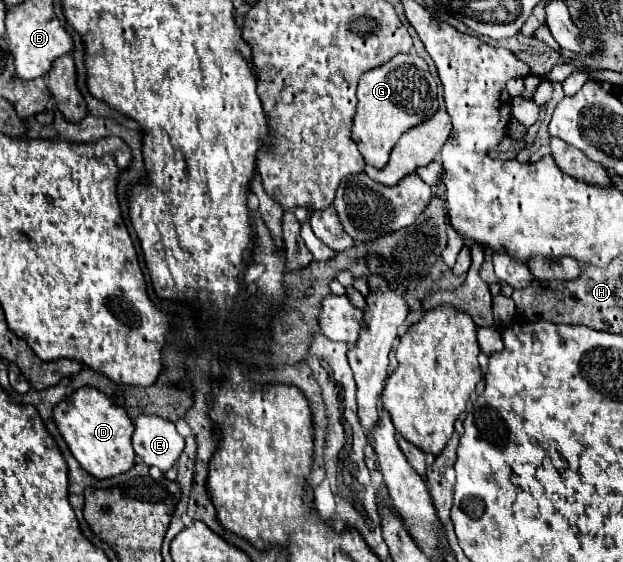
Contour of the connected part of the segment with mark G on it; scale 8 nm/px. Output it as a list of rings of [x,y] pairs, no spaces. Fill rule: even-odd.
[[[396,54],[386,64],[368,70],[358,82],[358,106],[352,124],[352,140],[356,142],[366,164],[384,168],[400,134],[420,124],[438,110],[436,82],[418,54]],[[404,96],[404,100],[402,100]],[[404,102],[404,108],[402,108]]]

